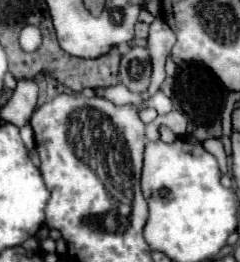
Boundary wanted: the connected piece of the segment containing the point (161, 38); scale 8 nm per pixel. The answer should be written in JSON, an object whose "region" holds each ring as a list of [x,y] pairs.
{"region":[[[157,16],[151,24],[149,38],[147,38],[147,50],[149,50],[151,62],[153,62],[153,76],[151,76],[149,94],[153,94],[165,78],[165,58],[171,54],[173,44],[175,44],[175,32],[167,26],[167,22],[163,18]]]}

